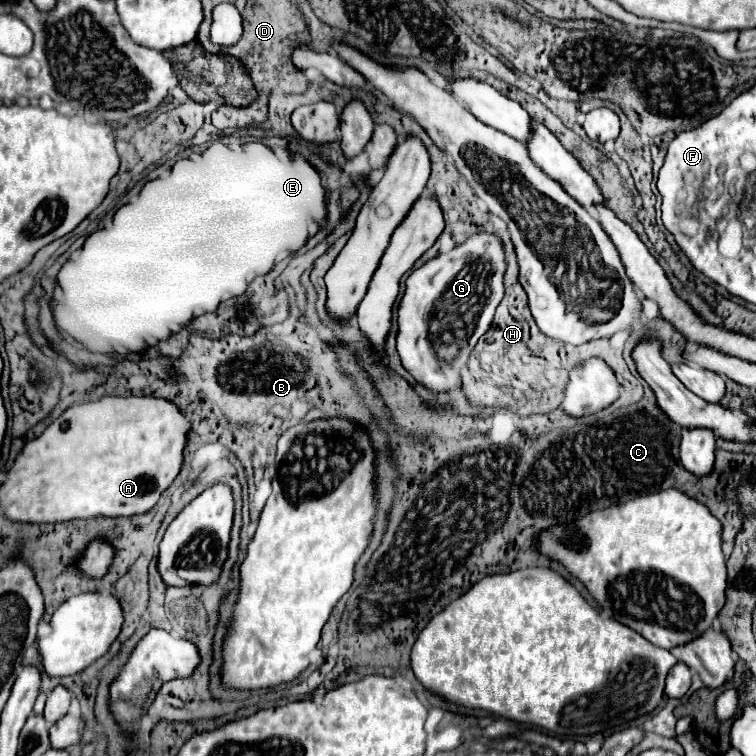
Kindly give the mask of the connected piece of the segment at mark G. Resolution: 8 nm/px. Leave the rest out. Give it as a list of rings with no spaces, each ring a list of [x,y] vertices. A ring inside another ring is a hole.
[[[474,233],[470,235],[462,245],[456,245],[454,249],[450,249],[448,253],[442,253],[430,261],[426,261],[420,269],[414,269],[410,273],[410,277],[406,279],[406,293],[398,305],[398,353],[402,359],[402,365],[406,367],[406,371],[424,387],[428,389],[452,389],[460,383],[460,367],[466,365],[468,355],[462,357],[462,353],[458,349],[466,347],[472,349],[476,345],[476,337],[474,337],[474,321],[472,319],[482,319],[482,323],[492,323],[496,307],[500,305],[502,297],[504,297],[504,273],[506,273],[506,253],[504,253],[504,243],[498,235],[494,233]],[[416,319],[434,319],[430,321],[430,325],[424,331],[416,331]],[[466,319],[466,337],[462,335],[462,327],[452,325],[454,321],[462,321]]]

